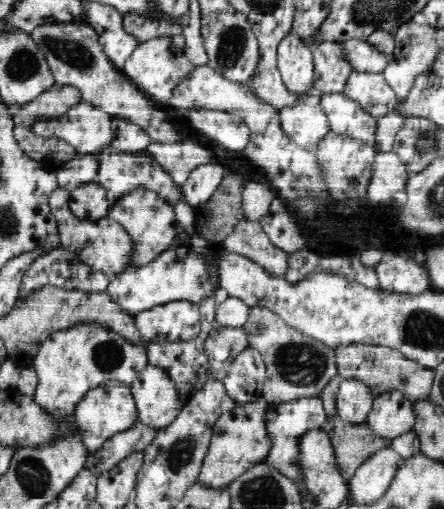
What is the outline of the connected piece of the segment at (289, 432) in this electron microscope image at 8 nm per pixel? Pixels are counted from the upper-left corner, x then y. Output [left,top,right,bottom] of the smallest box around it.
[262,395,327,480]

